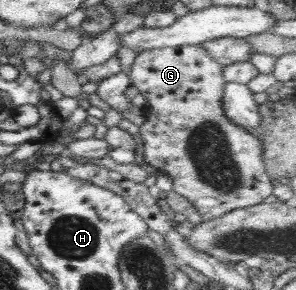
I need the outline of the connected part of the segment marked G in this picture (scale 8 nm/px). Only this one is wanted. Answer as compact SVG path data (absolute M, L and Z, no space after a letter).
M201 45L143 50L137 54L129 72L131 84L148 101L145 122L139 126L144 141L144 160L150 168L162 171L173 182L173 191L187 198L197 210L199 219L220 218L231 210L264 203L273 194L274 186L265 170L260 139L226 118L222 108L224 85L223 66L216 62Z

